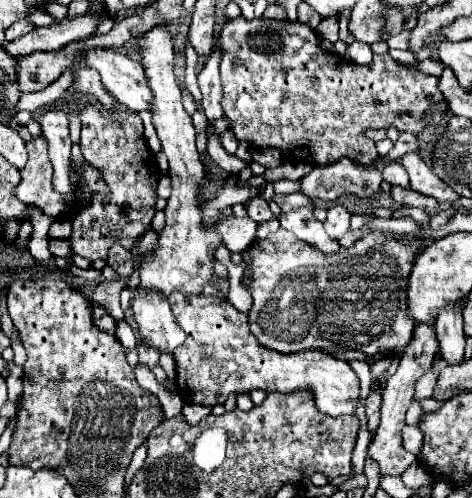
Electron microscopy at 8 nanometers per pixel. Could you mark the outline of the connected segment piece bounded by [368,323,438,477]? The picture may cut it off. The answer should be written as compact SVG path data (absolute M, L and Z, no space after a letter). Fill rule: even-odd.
M416 323L414 331L412 331L412 343L408 343L408 347L404 347L398 371L386 383L386 389L384 389L384 395L382 395L380 427L374 431L372 443L370 443L370 449L368 449L368 455L370 455L372 461L378 463L382 477L384 475L402 475L416 461L416 457L402 447L400 431L406 423L404 415L406 415L406 409L408 409L408 405L412 401L412 395L414 395L414 383L422 377L424 371L428 371L432 367L432 361L434 361L436 353L438 353L438 343L436 343L434 325Z

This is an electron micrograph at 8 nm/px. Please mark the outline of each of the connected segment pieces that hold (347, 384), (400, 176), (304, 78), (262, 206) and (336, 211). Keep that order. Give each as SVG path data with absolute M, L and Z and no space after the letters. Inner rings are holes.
M174 293L168 297L172 313L176 315L176 321L186 333L186 341L176 349L174 361L176 361L176 389L184 397L186 403L202 403L202 405L218 405L224 403L230 393L244 393L252 389L262 391L280 391L290 393L298 389L312 389L316 407L326 415L354 415L356 405L360 401L360 381L352 367L346 361L340 361L328 353L322 351L300 351L300 353L278 353L268 351L268 347L260 347L256 343L256 337L248 331L248 317L232 307L232 303L222 301L218 297L206 297L206 295L180 295Z
M390 161L384 165L382 169L382 179L390 185L402 185L402 187L410 187L410 181L408 181L408 175L404 171L404 167L398 163L398 161Z
M238 17L238 19L230 19L222 27L218 43L220 43L220 49L222 49L222 61L220 61L220 77L222 77L222 91L224 91L224 95L222 95L222 109L224 109L224 117L228 117L228 121L230 121L230 131L236 135L236 139L248 141L254 147L276 147L276 149L280 149L288 157L298 157L298 159L310 161L314 165L322 165L326 161L334 161L334 159L340 159L340 157L356 157L360 163L370 165L372 161L378 159L378 153L376 153L374 141L366 137L368 129L380 129L380 127L390 127L392 125L392 127L396 127L400 131L418 133L424 127L422 117L424 117L426 109L432 103L442 101L442 93L438 89L438 77L424 75L424 73L420 73L416 69L402 67L388 53L386 55L374 55L370 65L350 63L344 57L336 55L336 53L330 55L330 53L326 53L320 47L320 41L318 41L318 35L314 33L314 29L312 27L304 27L304 23L290 23L290 21L282 23L282 21L272 21L272 19L270 21L266 21L266 19L252 19L252 21L248 21L244 17Z
M252 197L244 203L244 209L246 209L246 215L250 219L254 219L256 223L262 223L262 221L268 221L272 219L272 211L268 209L268 201L264 201L262 197Z
M342 203L334 205L332 209L328 209L328 217L326 217L326 221L324 221L326 233L328 233L332 239L336 239L336 237L344 235L346 231L350 231L350 217L352 217L352 213L350 213Z

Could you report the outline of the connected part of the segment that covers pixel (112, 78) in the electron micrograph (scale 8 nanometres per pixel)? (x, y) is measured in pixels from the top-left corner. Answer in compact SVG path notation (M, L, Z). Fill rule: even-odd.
M112 49L86 51L84 63L102 75L104 87L128 109L152 113L152 91L138 59Z

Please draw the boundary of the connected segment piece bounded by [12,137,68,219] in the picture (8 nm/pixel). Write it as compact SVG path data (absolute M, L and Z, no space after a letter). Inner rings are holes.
M34 137L26 143L28 149L28 163L20 171L20 187L12 191L16 199L40 207L44 213L60 219L64 217L68 207L64 205L62 197L52 189L52 165L46 153L44 137Z

